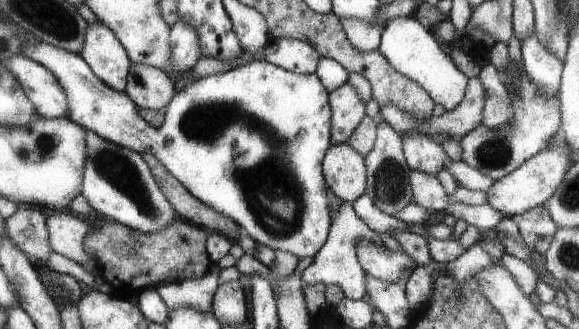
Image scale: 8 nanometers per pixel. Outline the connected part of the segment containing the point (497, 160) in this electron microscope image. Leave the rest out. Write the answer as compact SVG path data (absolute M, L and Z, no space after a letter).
M495 42L488 49L488 56L490 63L494 64L502 73L506 73L506 77L508 77L506 87L508 87L507 91L512 99L514 119L502 129L488 129L483 126L473 129L460 139L460 145L462 145L460 155L462 155L464 163L468 163L470 167L498 180L511 171L517 170L522 163L528 162L533 155L546 148L552 135L556 131L560 131L562 114L560 113L560 96L550 97L550 99L544 97L542 91L526 75L523 65L518 63L516 69L510 71L512 61L510 61L510 52L506 43Z

